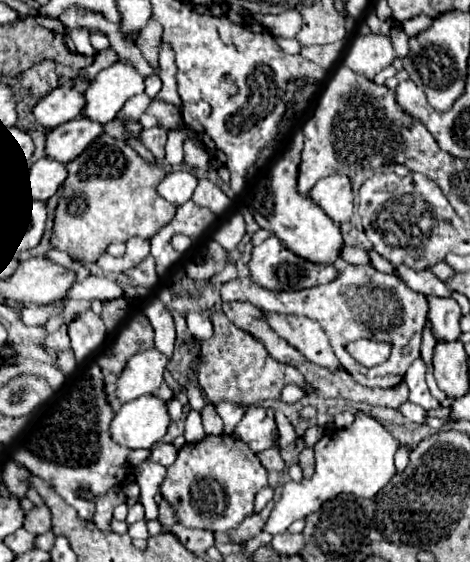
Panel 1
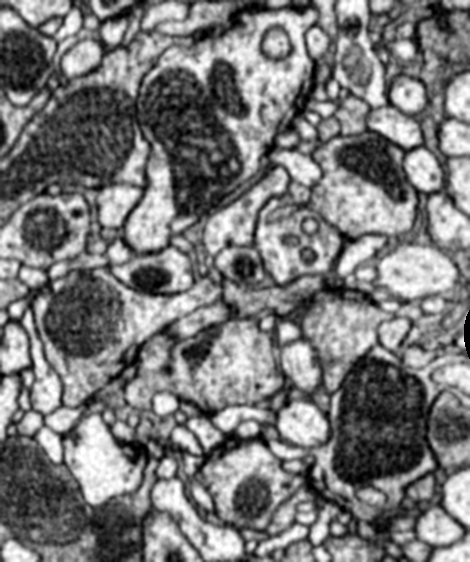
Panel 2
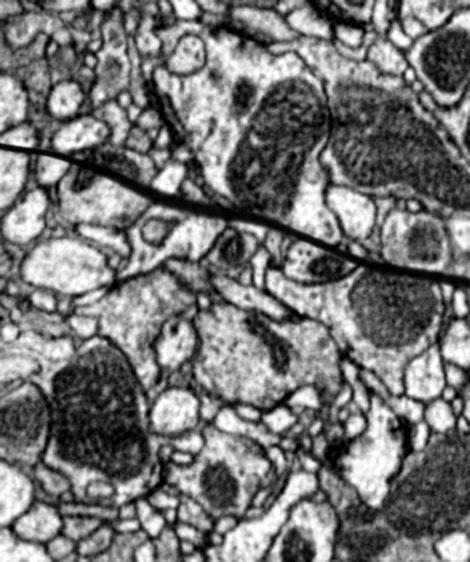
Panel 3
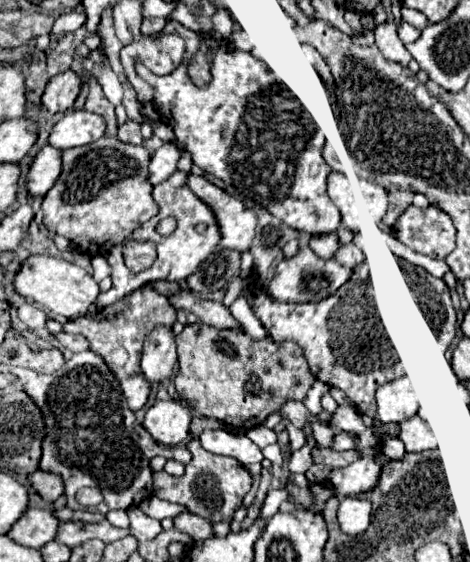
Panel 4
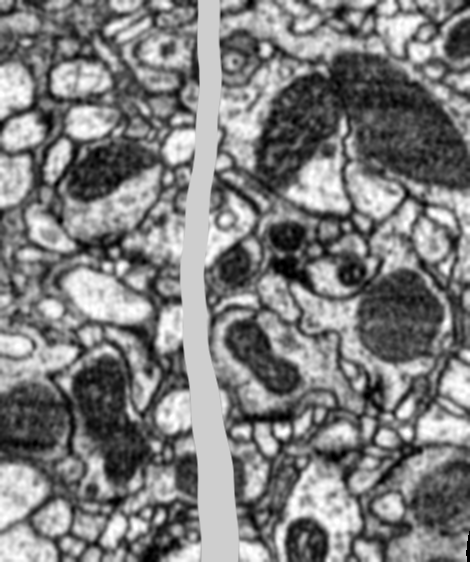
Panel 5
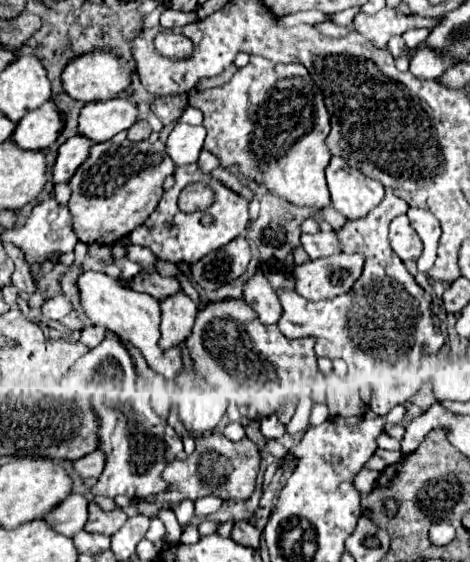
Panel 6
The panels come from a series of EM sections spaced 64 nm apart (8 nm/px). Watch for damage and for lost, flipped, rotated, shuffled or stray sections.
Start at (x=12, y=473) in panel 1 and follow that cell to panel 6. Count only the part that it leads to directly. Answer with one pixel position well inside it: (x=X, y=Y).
(x=89, y=468)

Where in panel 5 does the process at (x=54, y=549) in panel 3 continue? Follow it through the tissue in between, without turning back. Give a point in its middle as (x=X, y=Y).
(x=68, y=545)

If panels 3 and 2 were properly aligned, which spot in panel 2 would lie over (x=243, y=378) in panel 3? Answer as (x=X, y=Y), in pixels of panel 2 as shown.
(x=229, y=387)

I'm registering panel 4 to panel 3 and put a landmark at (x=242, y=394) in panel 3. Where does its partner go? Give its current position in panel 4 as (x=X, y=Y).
(x=221, y=412)

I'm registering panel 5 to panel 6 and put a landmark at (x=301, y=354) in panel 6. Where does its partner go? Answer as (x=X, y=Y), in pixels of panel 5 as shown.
(x=319, y=353)

